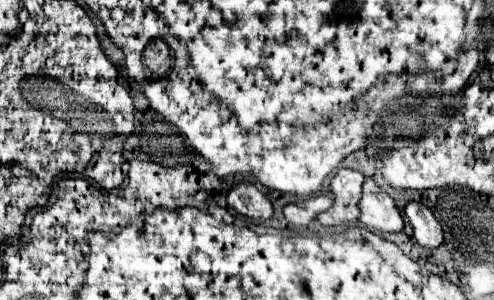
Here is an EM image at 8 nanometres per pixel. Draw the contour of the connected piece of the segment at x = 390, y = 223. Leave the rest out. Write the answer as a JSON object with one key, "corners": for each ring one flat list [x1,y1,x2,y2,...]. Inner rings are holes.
{"corners":[[369,177,365,179,365,185,363,185,359,211,361,211,359,221,367,229,375,229,375,231,401,231,403,229,403,217,399,209,395,207,393,199]]}

